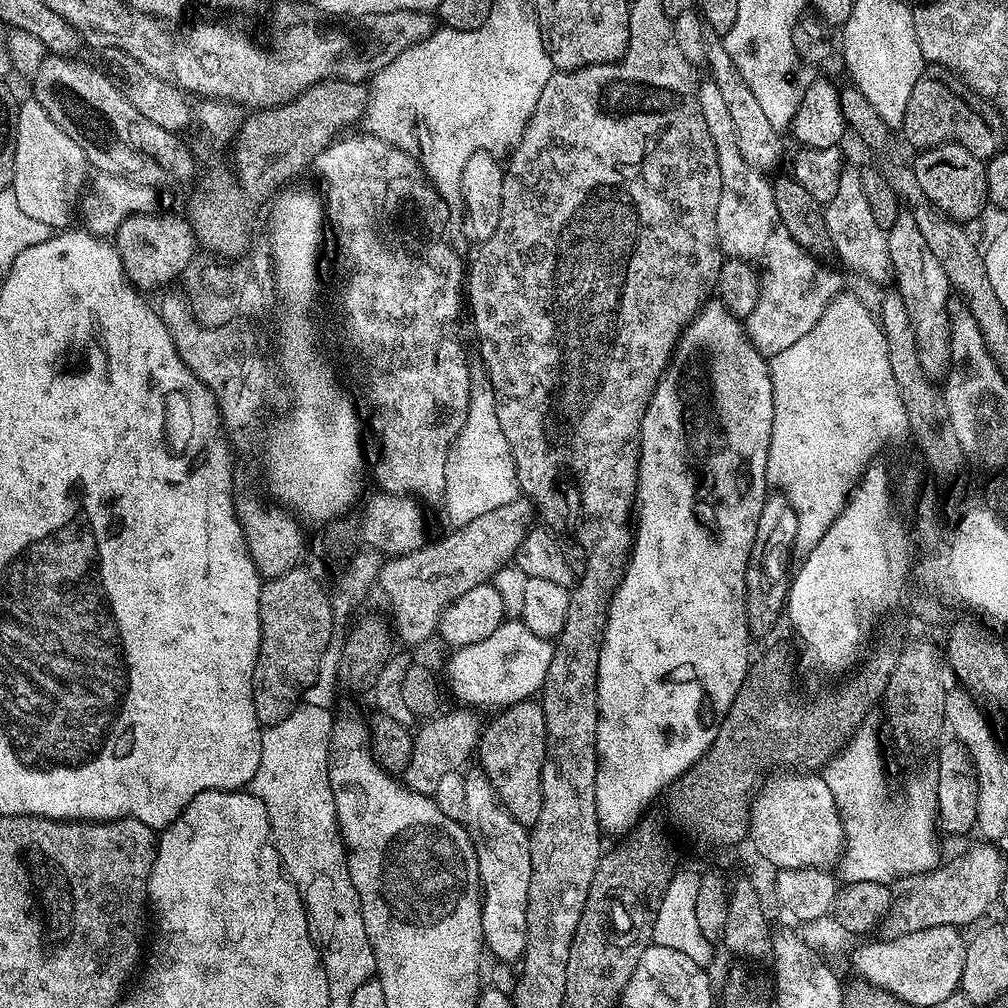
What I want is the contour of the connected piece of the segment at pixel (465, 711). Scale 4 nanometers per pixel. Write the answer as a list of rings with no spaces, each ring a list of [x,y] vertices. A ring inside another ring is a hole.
[[[457,707],[457,712],[441,711],[439,714],[431,717],[419,729],[414,732],[412,741],[412,753],[410,754],[410,766],[402,773],[403,783],[407,784],[414,792],[423,792],[425,794],[435,793],[438,786],[438,778],[442,774],[463,769],[464,763],[468,759],[473,759],[477,751],[480,734],[482,731],[482,720],[475,716],[475,711],[467,707]]]

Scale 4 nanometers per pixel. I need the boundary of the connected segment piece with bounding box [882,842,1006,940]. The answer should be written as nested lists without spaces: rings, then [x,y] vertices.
[[[981,843],[966,849],[953,860],[945,859],[931,872],[915,877],[905,892],[897,891],[882,919],[883,939],[901,938],[904,934],[930,930],[934,926],[963,929],[964,924],[974,923],[992,903],[995,905],[1000,899],[1002,882],[1006,878],[1004,856],[996,849],[999,847],[995,843]]]

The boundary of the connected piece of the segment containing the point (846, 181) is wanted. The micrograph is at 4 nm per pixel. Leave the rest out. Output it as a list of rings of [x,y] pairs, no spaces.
[[[845,167],[842,178],[838,178],[838,194],[830,198],[824,209],[826,230],[830,230],[832,247],[835,255],[852,272],[857,272],[864,280],[872,284],[893,283],[892,263],[890,262],[890,246],[886,229],[874,222],[874,214],[870,210],[870,202],[866,202],[866,194],[862,190],[860,168]]]

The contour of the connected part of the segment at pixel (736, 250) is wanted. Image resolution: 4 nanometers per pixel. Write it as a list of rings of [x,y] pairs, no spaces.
[[[711,78],[705,79],[698,90],[698,106],[702,106],[702,119],[706,121],[706,130],[710,130],[710,138],[714,138],[714,150],[718,154],[718,170],[722,174],[722,198],[718,198],[718,242],[725,257],[746,260],[758,269],[760,293],[752,313],[746,317],[746,335],[753,347],[761,356],[771,358],[777,356],[786,346],[794,346],[802,334],[810,334],[822,318],[824,307],[837,295],[840,280],[831,276],[824,269],[825,265],[809,252],[803,252],[790,238],[790,230],[782,226],[782,218],[778,218],[778,206],[772,197],[771,183],[755,168],[750,167],[746,158],[742,158],[742,150],[738,150],[738,138],[734,130],[734,121],[725,105],[722,93]]]

